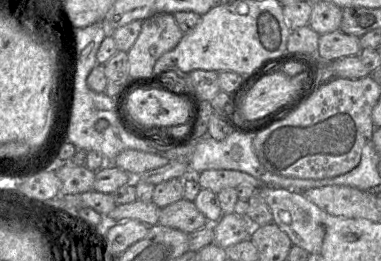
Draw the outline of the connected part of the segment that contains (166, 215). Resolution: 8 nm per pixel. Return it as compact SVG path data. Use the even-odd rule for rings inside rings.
M185 198L160 210L158 224L191 234L208 223L195 203Z

